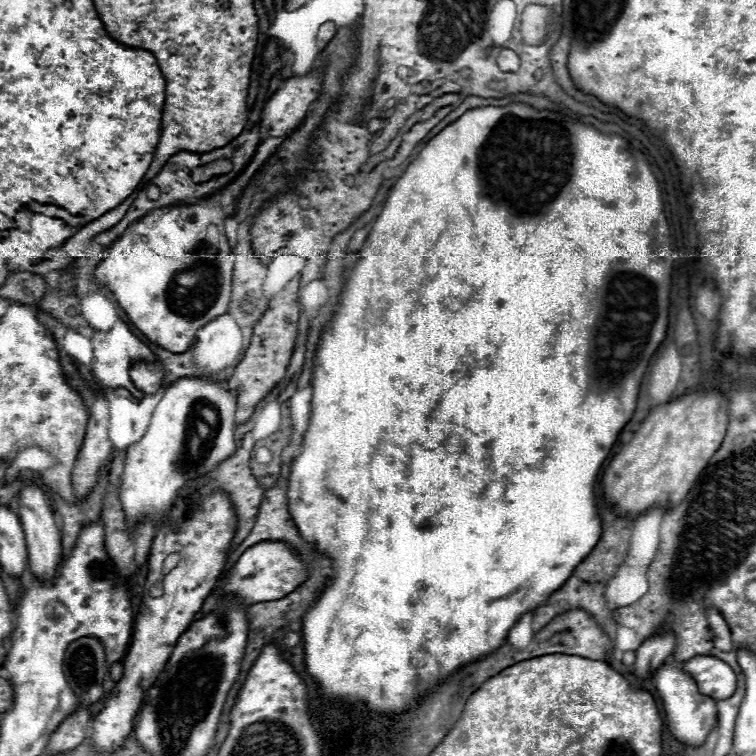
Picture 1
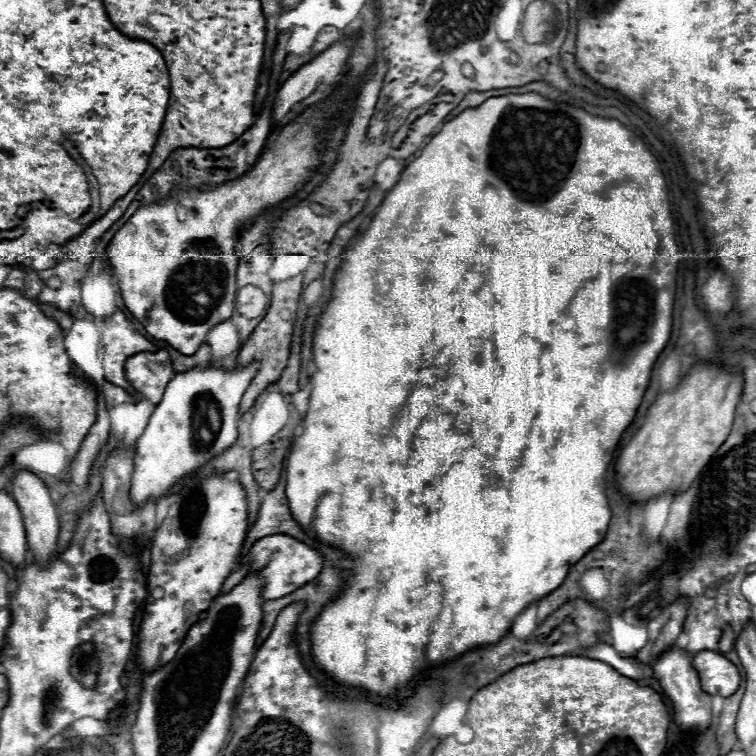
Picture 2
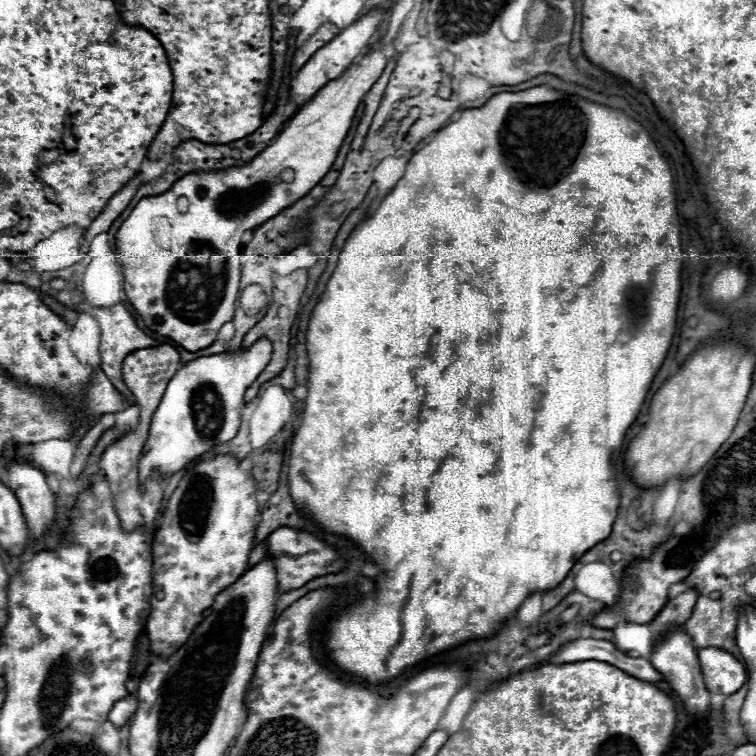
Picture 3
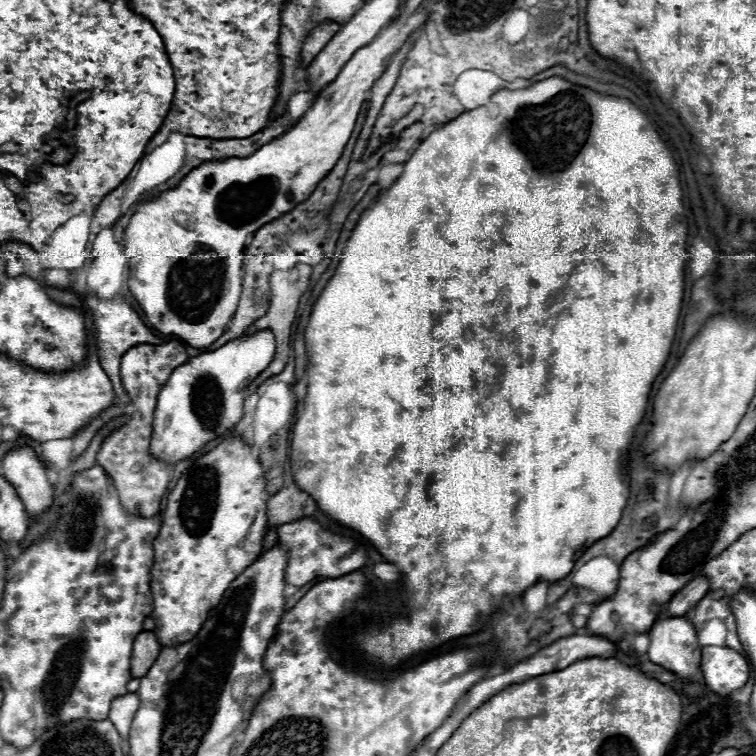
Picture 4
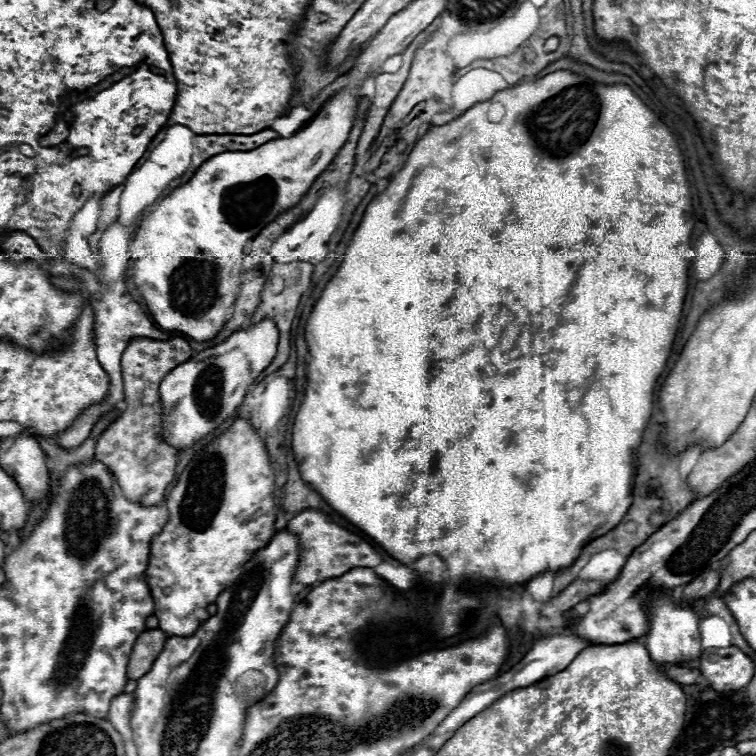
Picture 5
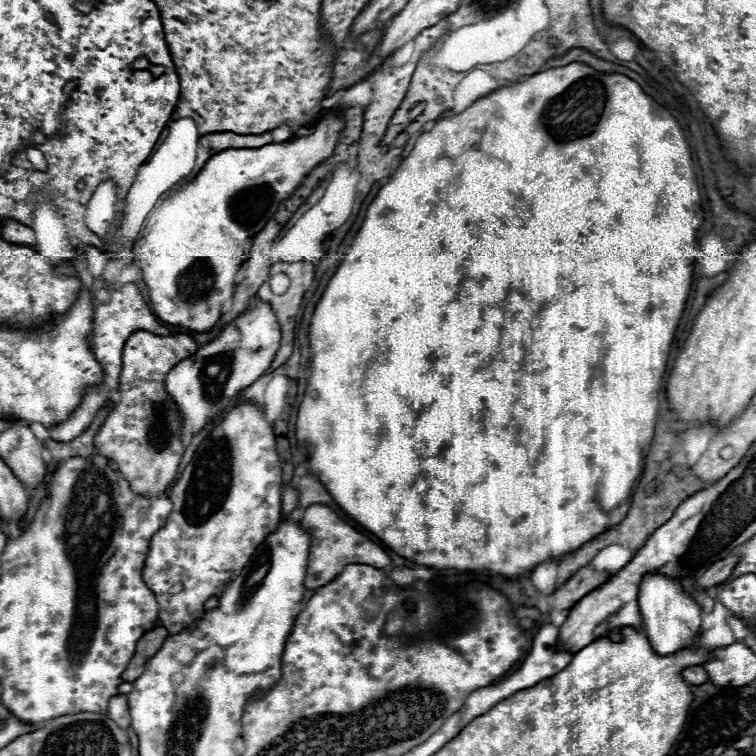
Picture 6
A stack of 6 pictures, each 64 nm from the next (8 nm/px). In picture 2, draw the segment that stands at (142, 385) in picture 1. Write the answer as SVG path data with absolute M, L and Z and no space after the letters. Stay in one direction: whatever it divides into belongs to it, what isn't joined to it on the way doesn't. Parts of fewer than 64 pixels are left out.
M166 350L160 352L142 352L130 356L126 362L126 378L130 384L152 404L156 404L166 384L172 380L172 364Z

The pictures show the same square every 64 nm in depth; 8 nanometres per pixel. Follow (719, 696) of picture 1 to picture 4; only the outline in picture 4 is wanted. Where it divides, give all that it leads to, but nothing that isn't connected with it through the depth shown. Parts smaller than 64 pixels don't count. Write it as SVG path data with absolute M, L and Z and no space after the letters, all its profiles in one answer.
M704 646L702 648L702 672L706 686L720 694L728 696L740 690L750 678L748 660L732 648L722 646Z

